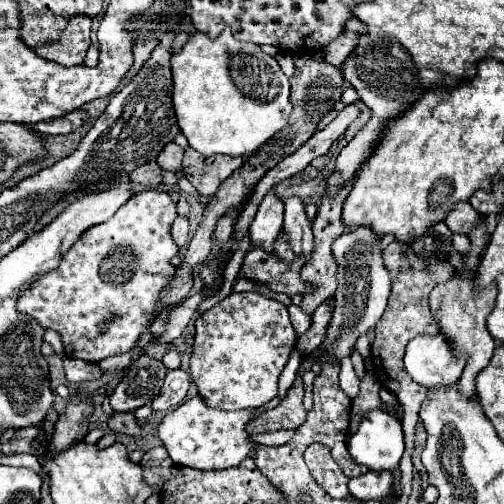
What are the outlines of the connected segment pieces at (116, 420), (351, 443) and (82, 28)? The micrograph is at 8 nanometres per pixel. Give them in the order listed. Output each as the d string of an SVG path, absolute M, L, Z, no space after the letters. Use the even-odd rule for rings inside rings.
M114 412L114 414L110 416L110 420L108 420L108 428L110 428L112 432L130 434L130 436L134 436L134 438L140 438L140 436L142 436L142 428L140 428L140 424L136 422L136 418L134 418L132 412L124 412L124 414Z
M372 410L372 412L368 412L364 416L364 420L360 422L358 430L350 436L350 440L348 440L346 446L348 446L350 458L356 464L366 466L372 472L382 472L382 470L394 472L400 466L400 458L402 458L402 452L404 452L404 432L402 432L402 424L390 412Z
M74 16L60 38L50 46L36 48L36 54L42 58L54 60L62 66L78 66L84 64L86 50L90 46L90 24L88 16Z

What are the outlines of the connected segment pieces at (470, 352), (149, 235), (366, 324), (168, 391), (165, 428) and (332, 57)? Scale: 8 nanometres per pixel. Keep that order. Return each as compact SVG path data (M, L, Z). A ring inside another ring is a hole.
M484 222L478 224L470 232L470 240L472 240L472 250L470 250L468 256L464 256L466 258L464 274L462 276L454 276L446 284L438 284L430 292L430 312L432 312L440 332L446 336L450 348L456 354L464 354L468 358L466 366L464 366L464 372L462 372L462 376L458 380L458 390L466 398L472 398L476 394L476 376L478 376L478 372L482 372L490 364L490 358L492 358L494 348L496 348L496 342L492 340L490 332L486 330L486 318L492 312L494 300L496 300L496 288L488 286L488 288L476 292L474 290L474 282L468 280L468 270L476 268L478 256L480 256L480 248L486 242L486 226L484 226Z
M144 190L132 196L120 210L98 226L88 228L80 240L64 254L60 266L24 290L18 298L18 310L36 318L44 328L52 328L62 336L68 358L80 358L86 362L100 362L102 358L130 352L144 328L150 324L162 292L176 276L172 258L178 254L178 246L172 240L170 228L176 220L176 206L164 190Z
M356 228L344 232L332 244L334 258L338 262L338 290L334 294L334 312L332 320L326 326L326 338L320 344L320 364L340 364L342 358L350 356L356 340L372 330L380 316L384 314L388 294L390 294L390 278L388 270L382 264L382 252L378 248L378 238L370 228Z
M182 368L168 370L160 396L152 400L152 410L168 410L172 406L178 406L186 398L190 384L192 384L192 378Z
M196 394L162 418L158 426L158 438L168 450L172 462L178 466L190 466L198 470L221 470L238 466L260 446L258 442L252 442L244 430L246 422L254 416L254 412L256 408L236 412L208 408L204 400L200 400L200 396Z
M348 30L338 40L334 40L332 44L328 44L324 48L324 60L330 62L330 64L334 64L334 66L340 66L354 52L356 44L358 44L358 34Z

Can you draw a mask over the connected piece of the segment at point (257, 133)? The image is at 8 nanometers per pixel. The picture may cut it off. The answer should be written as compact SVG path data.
M224 30L216 40L210 40L206 34L200 34L196 32L180 52L176 52L172 56L172 78L174 78L174 88L172 88L172 104L174 104L174 112L176 112L176 120L178 120L178 126L180 126L180 132L186 136L188 144L198 150L202 156L214 156L214 154L228 154L228 156L238 156L238 158L248 158L252 154L256 154L276 132L284 130L288 126L288 116L292 112L292 102L290 102L290 82L288 78L284 76L284 72L280 70L278 62L264 54L260 50L258 44L252 44L252 42L240 42L236 40L228 30Z

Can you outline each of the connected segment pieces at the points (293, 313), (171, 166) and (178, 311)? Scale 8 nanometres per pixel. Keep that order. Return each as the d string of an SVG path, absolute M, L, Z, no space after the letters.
M290 304L290 306L288 306L288 312L290 312L292 326L296 328L296 336L300 338L300 336L304 334L304 330L308 330L308 328L310 328L312 318L310 318L310 316L306 316L306 314L304 314L298 306L294 306L294 304Z
M170 142L164 148L164 152L156 158L156 162L166 172L180 172L182 170L182 158L184 158L184 150L176 142Z
M202 288L200 292L196 292L196 294L188 296L186 300L182 300L182 304L176 306L170 312L170 320L168 320L168 326L166 326L166 334L162 334L158 338L158 342L172 342L172 340L176 340L184 332L184 328L190 324L190 320L196 318L194 314L198 312L198 308L200 308L200 304L202 304L204 298L206 296L204 296L204 288Z

